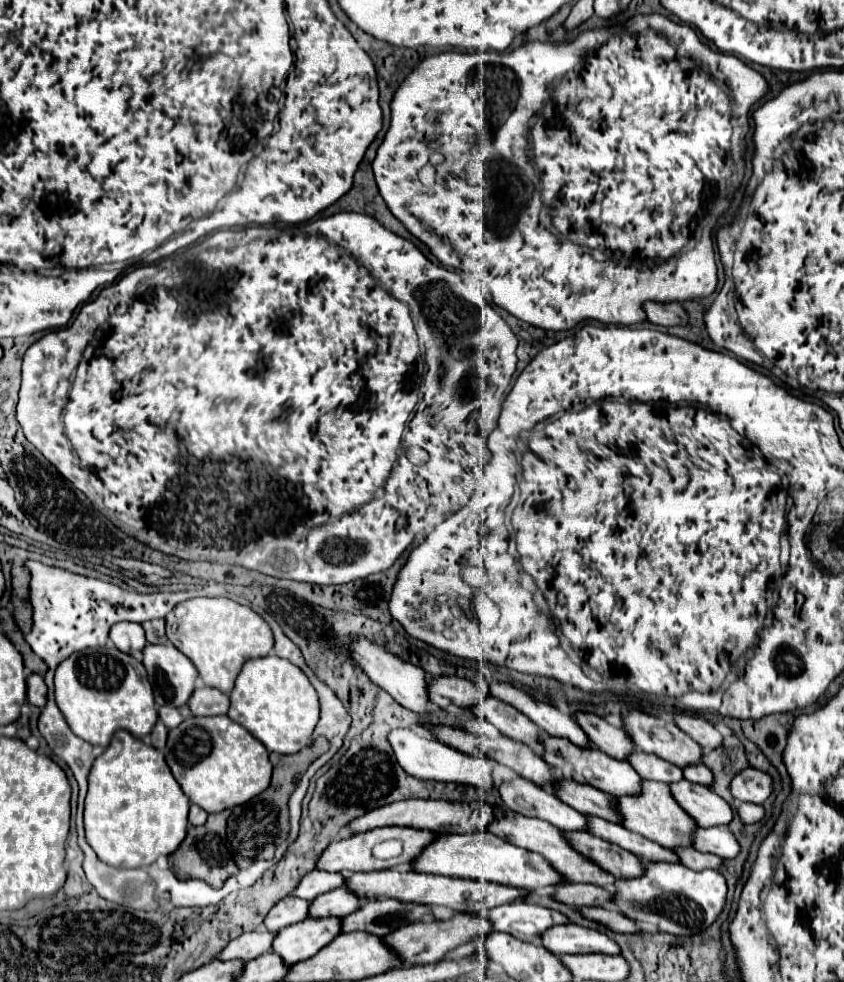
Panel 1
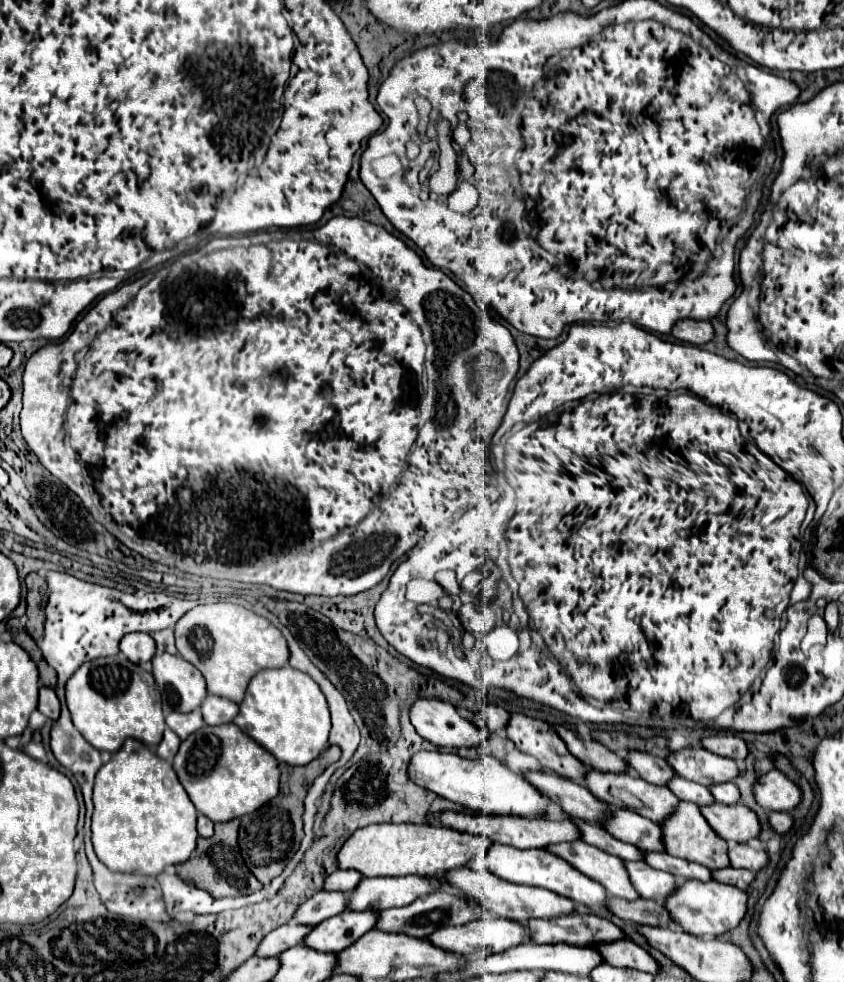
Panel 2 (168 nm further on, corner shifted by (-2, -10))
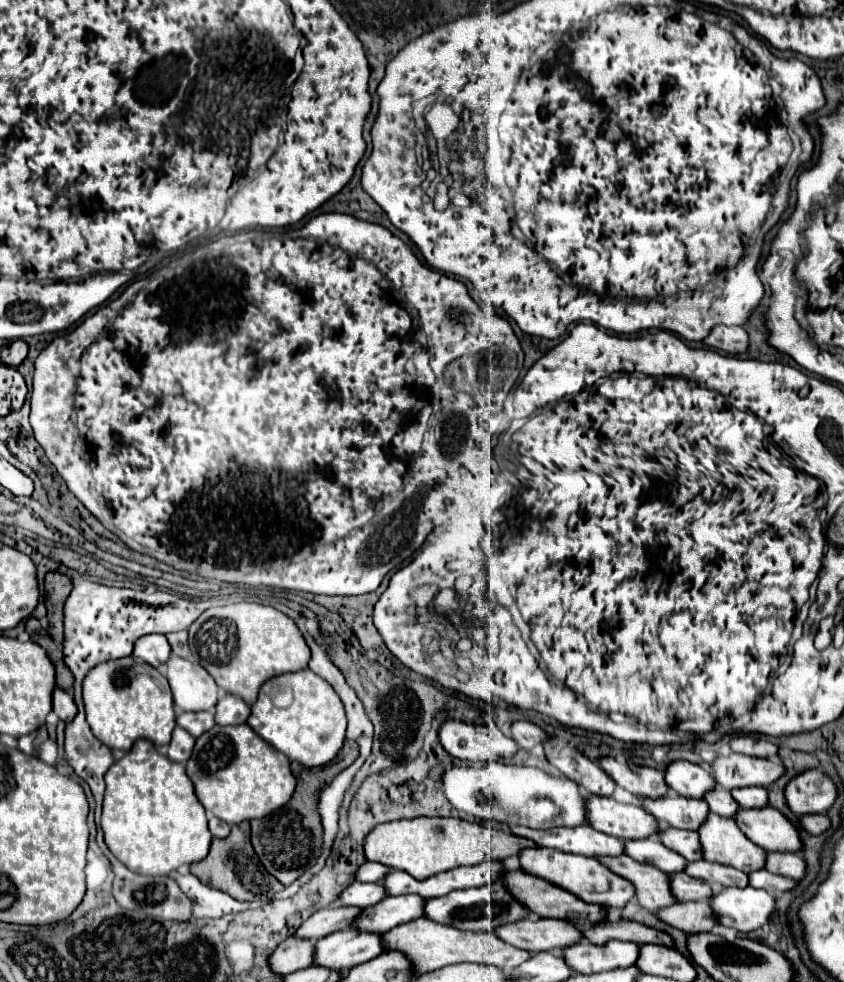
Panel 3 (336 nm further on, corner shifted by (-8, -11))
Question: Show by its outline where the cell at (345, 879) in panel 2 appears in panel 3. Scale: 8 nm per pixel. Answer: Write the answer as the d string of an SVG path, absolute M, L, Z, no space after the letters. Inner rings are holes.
M366 861L360 869L358 869L358 875L356 879L358 881L374 881L374 883L382 883L388 875L390 867L382 865L382 863L372 863L372 861Z

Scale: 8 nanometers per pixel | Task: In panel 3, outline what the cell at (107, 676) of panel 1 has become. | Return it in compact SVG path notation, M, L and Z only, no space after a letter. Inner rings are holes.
M124 657L116 661L106 661L86 675L82 691L86 719L94 735L110 749L128 751L136 739L148 739L154 745L170 743L172 729L176 727L172 693L164 679L154 679L148 673L148 665L138 663L132 657Z

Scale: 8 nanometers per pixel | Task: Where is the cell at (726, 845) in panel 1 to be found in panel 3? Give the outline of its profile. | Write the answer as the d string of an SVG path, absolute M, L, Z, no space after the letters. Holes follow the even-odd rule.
M770 853L770 859L766 861L766 869L776 875L792 877L796 881L806 877L806 861L798 853Z

